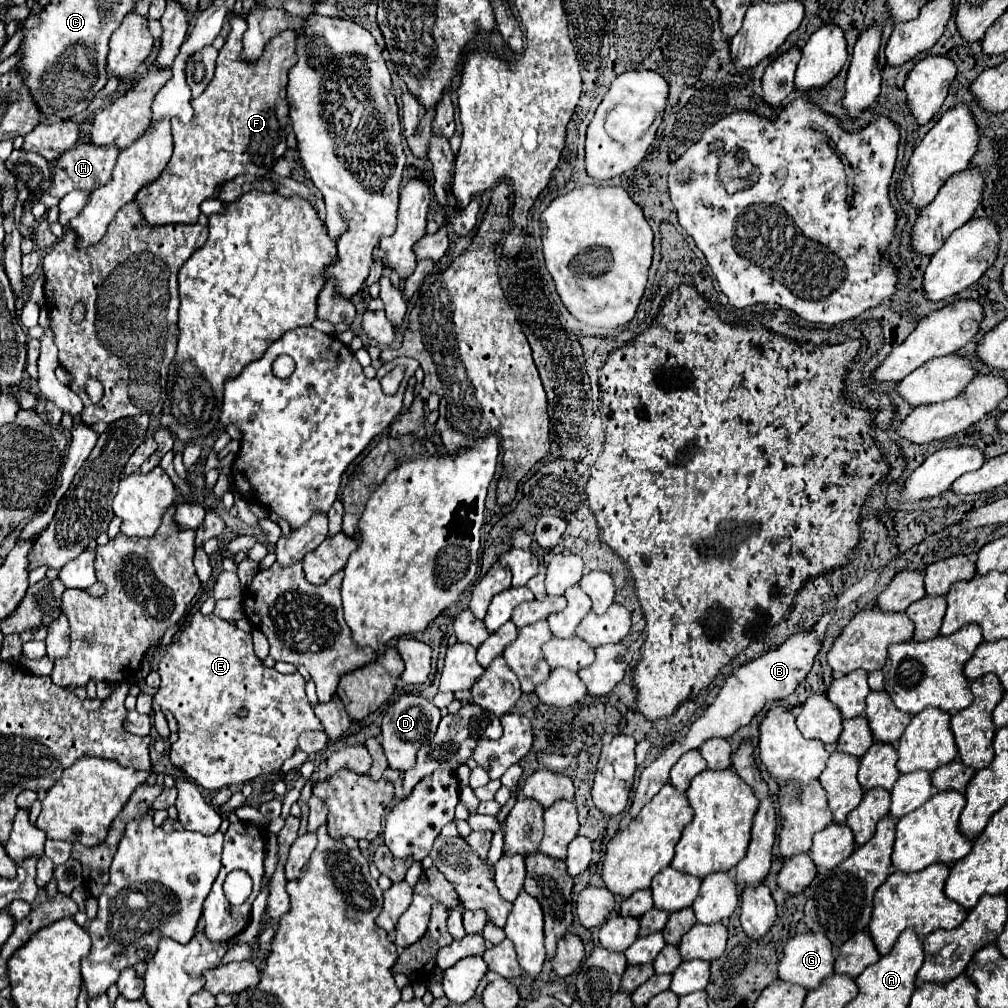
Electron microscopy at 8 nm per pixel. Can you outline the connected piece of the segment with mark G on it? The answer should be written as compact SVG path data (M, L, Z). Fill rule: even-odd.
M805 931L801 935L795 935L793 939L789 939L789 943L783 949L783 957L779 961L779 979L793 983L793 985L801 985L807 991L813 991L821 985L823 979L827 979L829 975L833 975L833 947L829 941L825 941L825 937L821 937L821 933L811 933Z

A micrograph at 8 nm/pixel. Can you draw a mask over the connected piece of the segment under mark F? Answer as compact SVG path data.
M245 11L243 13L229 13L227 17L231 31L227 35L225 45L219 51L217 67L215 67L215 77L211 79L209 87L199 95L197 99L191 101L195 115L189 125L181 125L181 121L173 121L173 139L175 139L175 151L163 173L145 185L141 193L137 193L135 201L141 205L143 217L147 219L149 225L169 225L169 223L197 223L199 217L199 205L213 197L217 189L243 173L257 173L263 177L269 173L279 157L287 151L285 139L287 139L287 123L289 123L289 103L287 103L287 73L289 69L297 63L297 53L295 53L295 41L297 41L297 31L287 29L279 35L275 35L263 49L263 55L255 63L247 63L241 59L241 37L247 29L245 21Z

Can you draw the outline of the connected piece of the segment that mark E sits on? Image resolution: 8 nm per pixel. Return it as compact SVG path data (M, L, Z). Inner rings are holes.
M197 611L191 617L189 625L161 657L159 675L161 687L153 699L163 709L169 709L179 723L179 739L171 745L169 753L171 763L173 767L181 767L187 777L207 791L219 791L229 785L247 783L261 773L279 771L283 761L293 757L297 737L303 731L323 729L305 695L305 679L301 673L283 675L275 669L265 669L253 653L251 633L239 631L233 623L227 623L213 613L203 615ZM239 709L245 709L247 715L239 717Z

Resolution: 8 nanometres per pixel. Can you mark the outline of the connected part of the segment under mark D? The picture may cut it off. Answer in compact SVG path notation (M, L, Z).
M401 695L387 711L381 723L381 745L385 749L385 755L389 759L391 769L401 769L407 771L415 765L415 755L421 749L423 741L427 739L429 733L437 731L439 725L439 709L427 701L423 695Z

